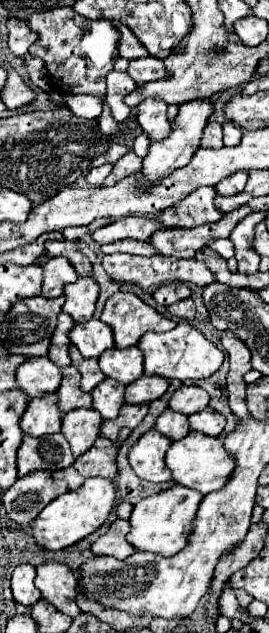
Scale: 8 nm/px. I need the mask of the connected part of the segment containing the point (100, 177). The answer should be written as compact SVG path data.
M105 163L105 165L101 165L101 167L93 167L93 169L87 173L87 181L89 181L91 185L95 185L95 187L101 187L103 181L107 179L107 175L111 173L111 169L113 169L113 165L109 165L109 163Z

